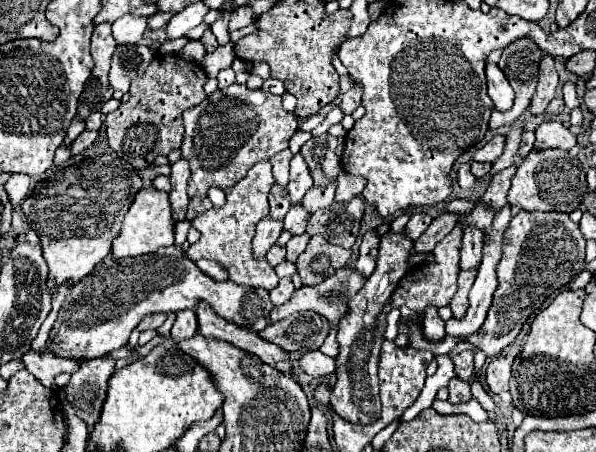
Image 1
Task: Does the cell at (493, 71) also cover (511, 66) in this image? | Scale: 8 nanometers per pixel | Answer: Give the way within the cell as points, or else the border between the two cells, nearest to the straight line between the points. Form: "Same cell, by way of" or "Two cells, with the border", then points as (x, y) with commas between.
Two cells, with the border (494, 110), (507, 112), (514, 105), (515, 98), (513, 87), (511, 87), (507, 76), (499, 69), (497, 64)

